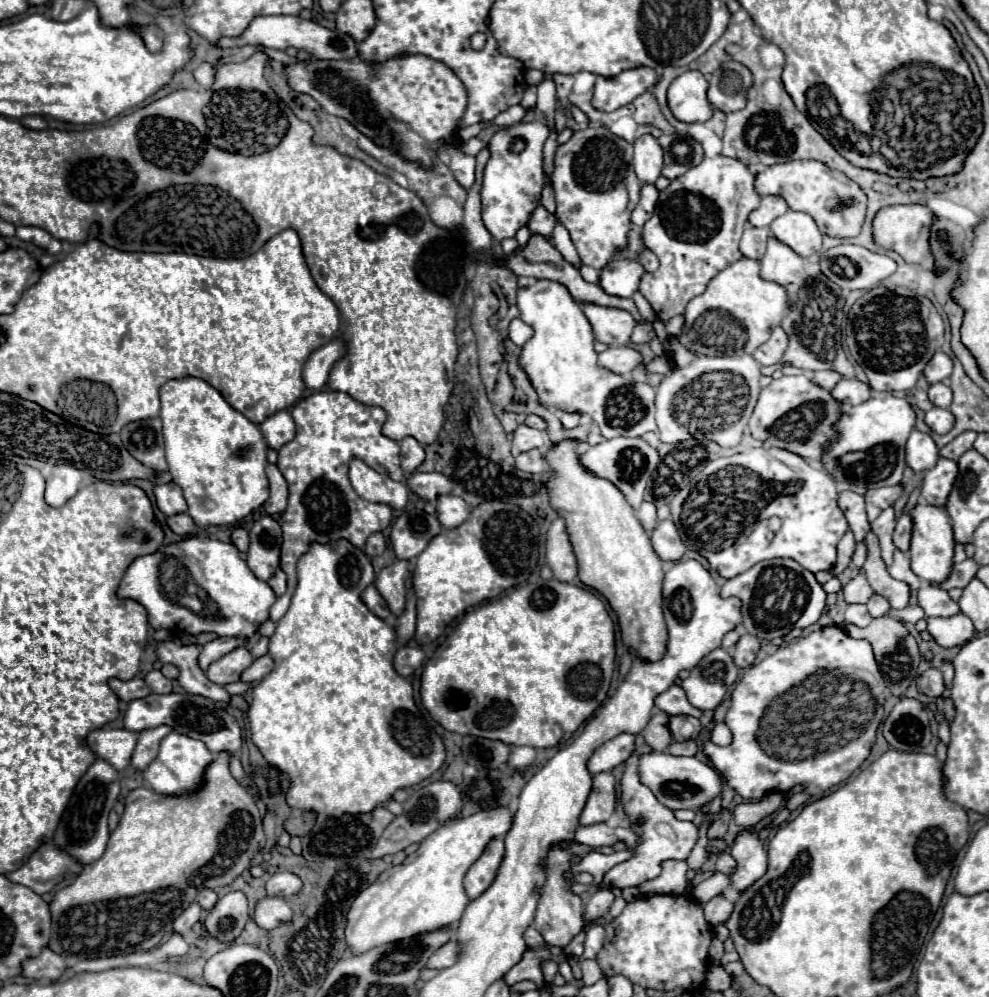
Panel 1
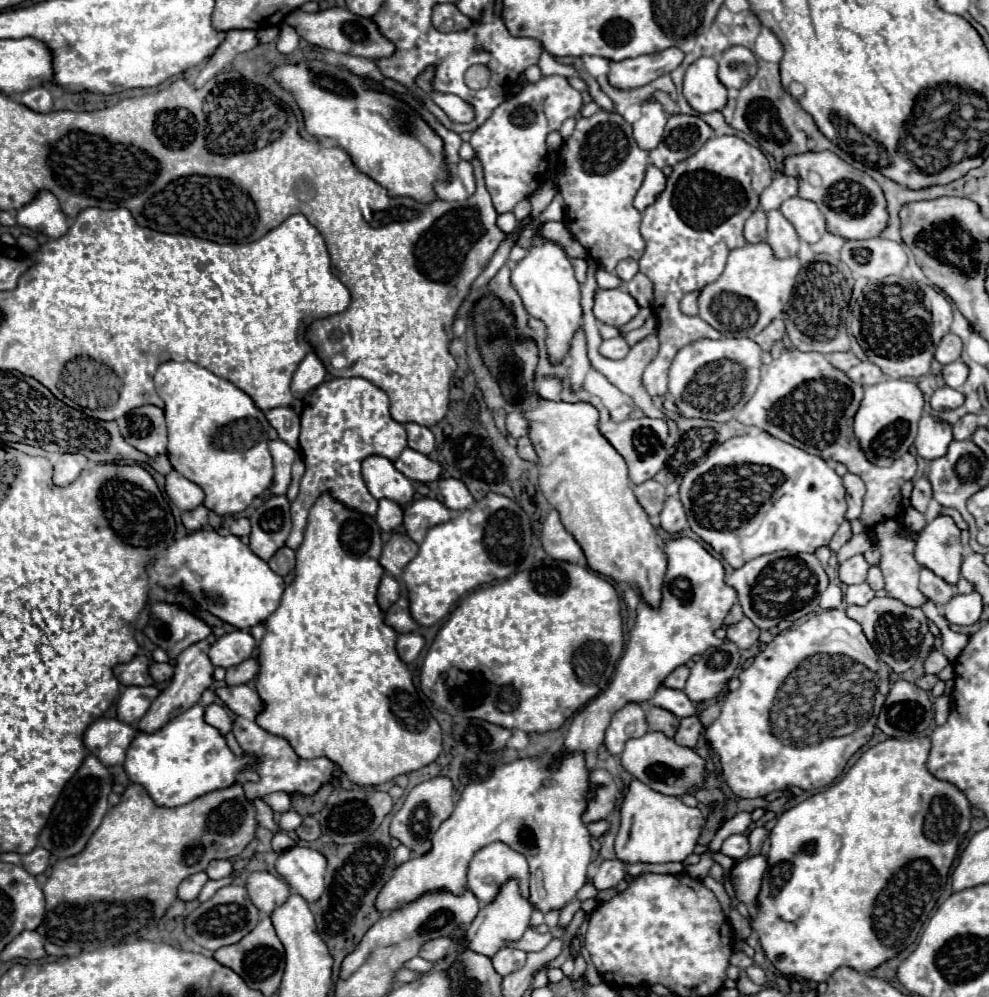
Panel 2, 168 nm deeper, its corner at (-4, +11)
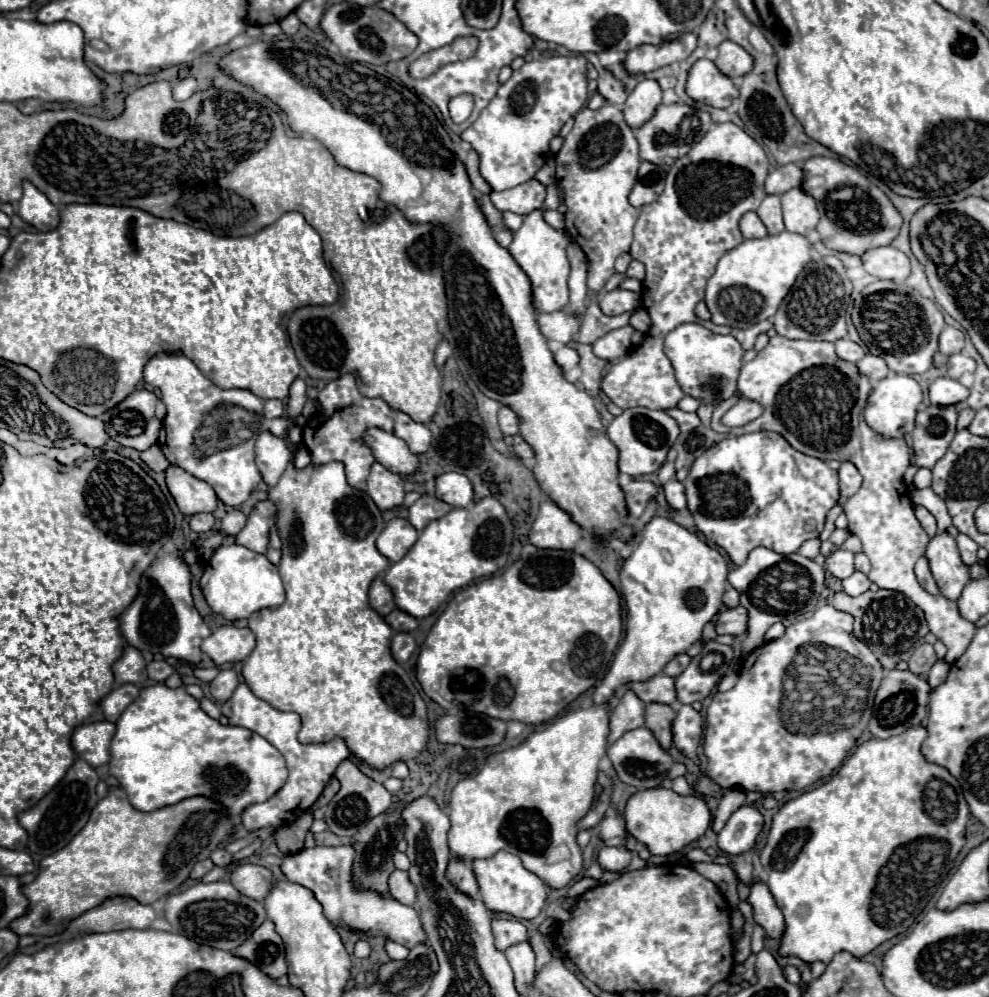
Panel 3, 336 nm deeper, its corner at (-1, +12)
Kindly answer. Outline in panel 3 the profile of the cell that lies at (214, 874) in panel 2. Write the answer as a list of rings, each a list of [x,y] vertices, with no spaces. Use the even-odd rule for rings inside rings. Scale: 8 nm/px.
[[[218,846],[214,852],[212,852],[212,862],[216,864],[216,866],[228,866],[230,862],[232,862],[232,854],[228,852],[228,850],[224,850],[222,846]]]

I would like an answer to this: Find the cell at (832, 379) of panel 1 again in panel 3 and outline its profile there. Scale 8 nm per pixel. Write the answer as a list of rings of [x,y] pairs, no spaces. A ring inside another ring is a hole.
[[[840,338],[840,340],[836,340],[836,354],[838,354],[842,360],[858,362],[866,352],[864,352],[864,346],[852,342],[850,338]]]

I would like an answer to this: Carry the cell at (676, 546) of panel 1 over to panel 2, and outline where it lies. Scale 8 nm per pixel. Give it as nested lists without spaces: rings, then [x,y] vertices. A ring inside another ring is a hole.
[[[667,497],[665,507],[661,511],[661,527],[663,527],[663,531],[667,531],[671,535],[681,533],[687,527],[685,511],[683,511],[683,505],[677,497]]]

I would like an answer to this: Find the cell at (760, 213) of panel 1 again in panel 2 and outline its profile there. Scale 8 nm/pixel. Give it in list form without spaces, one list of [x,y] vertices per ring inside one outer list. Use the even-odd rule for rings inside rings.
[[[779,175],[773,179],[773,183],[761,193],[759,199],[759,207],[763,211],[771,211],[771,209],[779,209],[781,203],[789,197],[797,195],[797,181],[793,177],[787,175]]]

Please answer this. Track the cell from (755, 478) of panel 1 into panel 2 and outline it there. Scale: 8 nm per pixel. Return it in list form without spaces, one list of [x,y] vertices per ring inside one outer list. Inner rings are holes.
[[[765,431],[733,437],[717,445],[713,451],[709,451],[703,461],[699,461],[683,475],[679,497],[685,507],[691,531],[699,535],[705,543],[709,543],[717,553],[721,553],[723,559],[735,569],[743,567],[747,561],[759,555],[773,551],[815,553],[819,547],[827,547],[839,525],[845,521],[847,511],[845,487],[833,467],[829,467],[821,457],[797,449],[789,443],[783,443]],[[789,485],[791,485],[791,509],[785,507],[783,503]]]

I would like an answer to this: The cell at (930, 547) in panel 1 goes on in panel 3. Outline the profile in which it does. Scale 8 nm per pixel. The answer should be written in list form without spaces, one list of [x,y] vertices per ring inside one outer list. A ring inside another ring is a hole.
[[[946,532],[936,534],[928,544],[926,558],[930,562],[940,594],[948,600],[958,600],[964,586],[970,582],[970,568],[962,562],[956,540]]]

